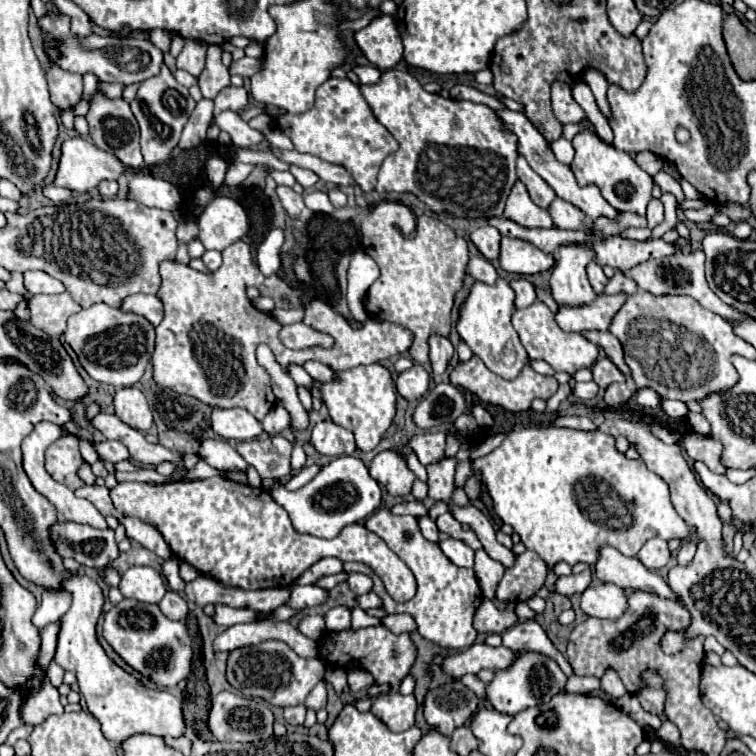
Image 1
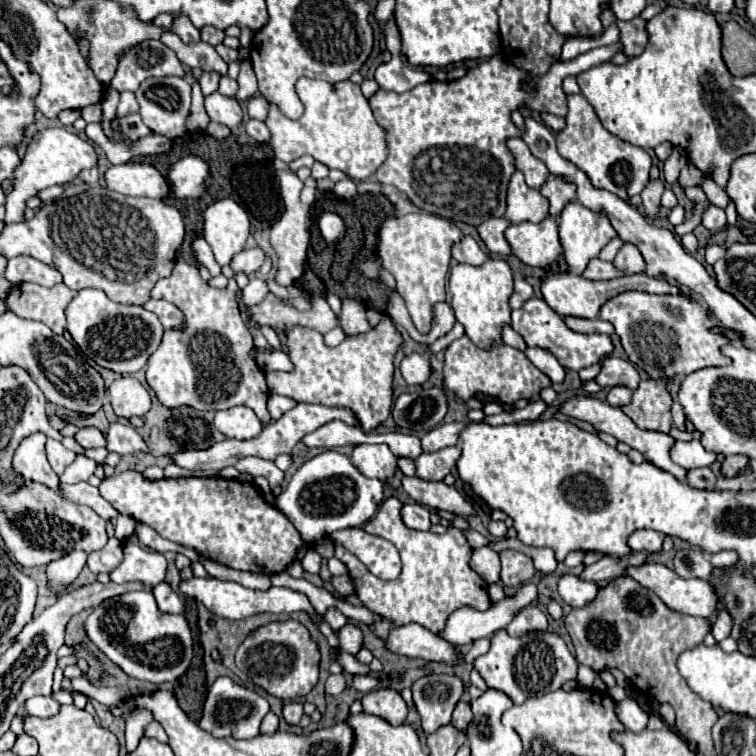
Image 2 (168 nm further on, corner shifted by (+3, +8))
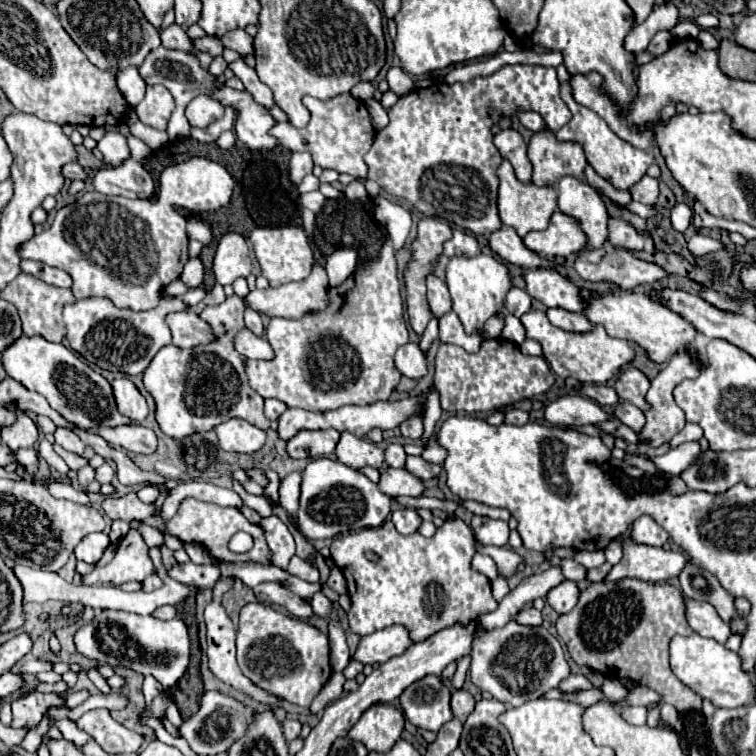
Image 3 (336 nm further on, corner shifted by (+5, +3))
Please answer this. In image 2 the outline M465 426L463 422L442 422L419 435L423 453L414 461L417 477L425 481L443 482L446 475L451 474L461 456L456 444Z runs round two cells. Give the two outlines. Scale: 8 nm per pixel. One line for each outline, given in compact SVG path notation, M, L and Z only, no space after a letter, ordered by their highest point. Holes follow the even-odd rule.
M442 422L425 434L419 435L421 448L425 453L433 453L444 447L452 447L459 442L459 433L465 429L463 422Z
M456 445L433 453L423 452L414 461L416 476L425 481L443 482L446 475L451 474L460 456L461 451Z

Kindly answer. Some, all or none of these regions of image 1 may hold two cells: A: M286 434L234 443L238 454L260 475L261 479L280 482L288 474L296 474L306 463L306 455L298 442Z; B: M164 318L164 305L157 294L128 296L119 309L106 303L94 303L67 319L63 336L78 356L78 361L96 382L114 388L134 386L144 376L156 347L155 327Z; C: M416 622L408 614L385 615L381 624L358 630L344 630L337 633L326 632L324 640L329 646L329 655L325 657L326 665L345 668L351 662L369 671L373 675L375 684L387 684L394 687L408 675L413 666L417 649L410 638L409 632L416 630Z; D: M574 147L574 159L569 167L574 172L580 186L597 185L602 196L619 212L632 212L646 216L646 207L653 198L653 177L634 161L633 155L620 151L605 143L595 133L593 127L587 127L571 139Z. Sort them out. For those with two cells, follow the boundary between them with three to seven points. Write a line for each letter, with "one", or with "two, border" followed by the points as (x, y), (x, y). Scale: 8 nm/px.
A: two, border (294, 442), (290, 454), (290, 471), (292, 473)
B: two, border (121, 307), (124, 311), (141, 314), (154, 327)
C: two, border (381, 624), (394, 633), (408, 632)
D: one

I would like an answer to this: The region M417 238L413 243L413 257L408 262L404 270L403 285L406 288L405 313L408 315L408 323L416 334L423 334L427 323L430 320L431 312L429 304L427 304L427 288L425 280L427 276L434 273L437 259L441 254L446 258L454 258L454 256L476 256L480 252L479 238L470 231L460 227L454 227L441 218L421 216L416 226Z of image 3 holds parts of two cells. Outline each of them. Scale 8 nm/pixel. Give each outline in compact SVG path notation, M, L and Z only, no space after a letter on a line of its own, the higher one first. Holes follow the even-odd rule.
M421 216L419 223L416 226L417 238L413 243L413 257L408 262L406 269L404 270L403 285L406 288L406 300L405 300L405 313L408 315L408 323L416 334L423 334L427 323L430 320L431 312L429 310L429 304L427 304L427 288L425 280L427 276L434 273L438 257L443 252L443 243L452 238L453 224L448 223L441 218L424 217Z
M452 227L452 238L443 243L446 258L454 256L476 256L480 252L479 238L470 231L460 227Z

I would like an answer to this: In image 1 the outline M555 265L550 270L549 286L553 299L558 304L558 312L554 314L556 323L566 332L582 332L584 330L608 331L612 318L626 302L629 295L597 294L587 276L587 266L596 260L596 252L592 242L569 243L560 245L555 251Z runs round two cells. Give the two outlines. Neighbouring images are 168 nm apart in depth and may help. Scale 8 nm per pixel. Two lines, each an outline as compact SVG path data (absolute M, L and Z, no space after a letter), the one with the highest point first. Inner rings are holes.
M593 243L560 245L554 256L549 286L556 304L577 306L592 303L597 293L590 285L587 266L596 260Z
M602 292L588 305L558 306L554 318L559 327L566 332L608 331L612 318L628 297L629 295L624 293L606 295Z

